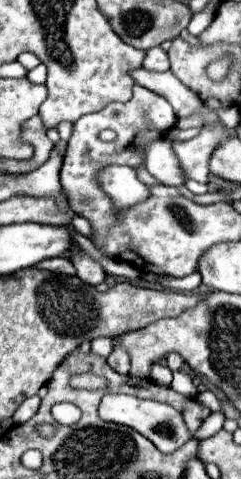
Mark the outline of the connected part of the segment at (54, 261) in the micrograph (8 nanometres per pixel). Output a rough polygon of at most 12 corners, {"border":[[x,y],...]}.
{"border":[[49,258],[37,268],[47,268],[59,274],[75,274],[69,258]]}

